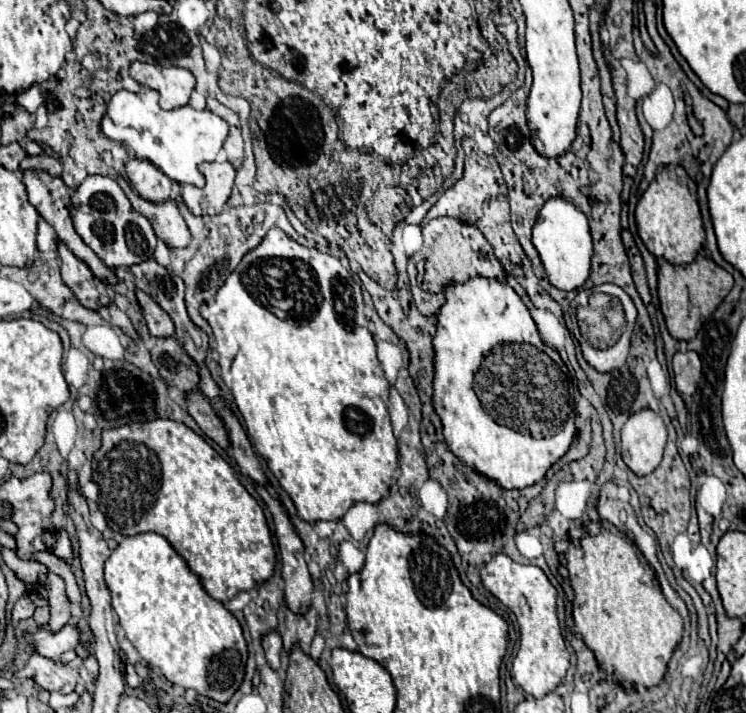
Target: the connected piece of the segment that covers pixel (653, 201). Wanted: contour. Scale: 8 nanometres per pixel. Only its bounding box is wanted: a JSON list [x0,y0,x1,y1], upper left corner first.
[635,165,705,265]

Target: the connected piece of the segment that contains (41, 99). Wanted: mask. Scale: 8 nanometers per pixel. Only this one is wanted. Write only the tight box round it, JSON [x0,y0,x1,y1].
[17,85,49,113]

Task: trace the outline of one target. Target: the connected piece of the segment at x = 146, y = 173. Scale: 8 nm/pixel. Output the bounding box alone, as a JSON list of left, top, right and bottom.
[125,157,171,201]

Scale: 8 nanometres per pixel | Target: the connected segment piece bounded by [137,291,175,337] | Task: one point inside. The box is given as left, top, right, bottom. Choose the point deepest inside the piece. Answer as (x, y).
(160, 325)

